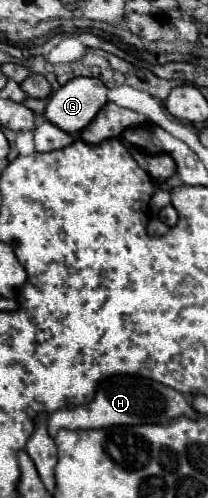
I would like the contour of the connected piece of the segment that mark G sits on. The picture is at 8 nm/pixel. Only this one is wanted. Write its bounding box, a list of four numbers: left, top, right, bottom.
[46,77,108,133]

